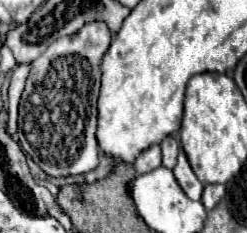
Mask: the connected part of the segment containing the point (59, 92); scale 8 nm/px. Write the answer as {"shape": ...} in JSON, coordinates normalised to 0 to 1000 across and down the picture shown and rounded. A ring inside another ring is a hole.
{"shape":[[[352,94],[336,129],[271,155],[231,163],[142,266],[126,266],[117,326],[101,343],[101,386],[77,446],[77,558],[69,601],[77,627],[134,695],[215,764],[287,755],[287,747],[344,747],[401,704],[401,627],[385,592],[393,549],[393,421],[409,369],[409,249],[449,189],[449,129],[433,129],[425,94]]]}

